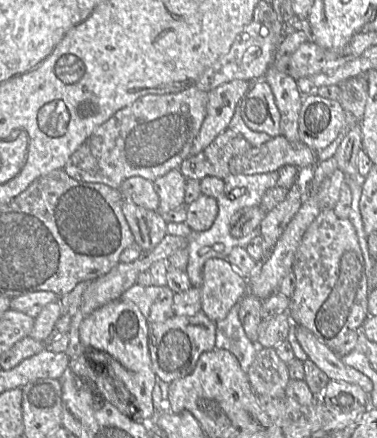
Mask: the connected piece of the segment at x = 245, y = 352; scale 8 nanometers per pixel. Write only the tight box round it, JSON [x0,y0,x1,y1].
[215,302,260,372]

